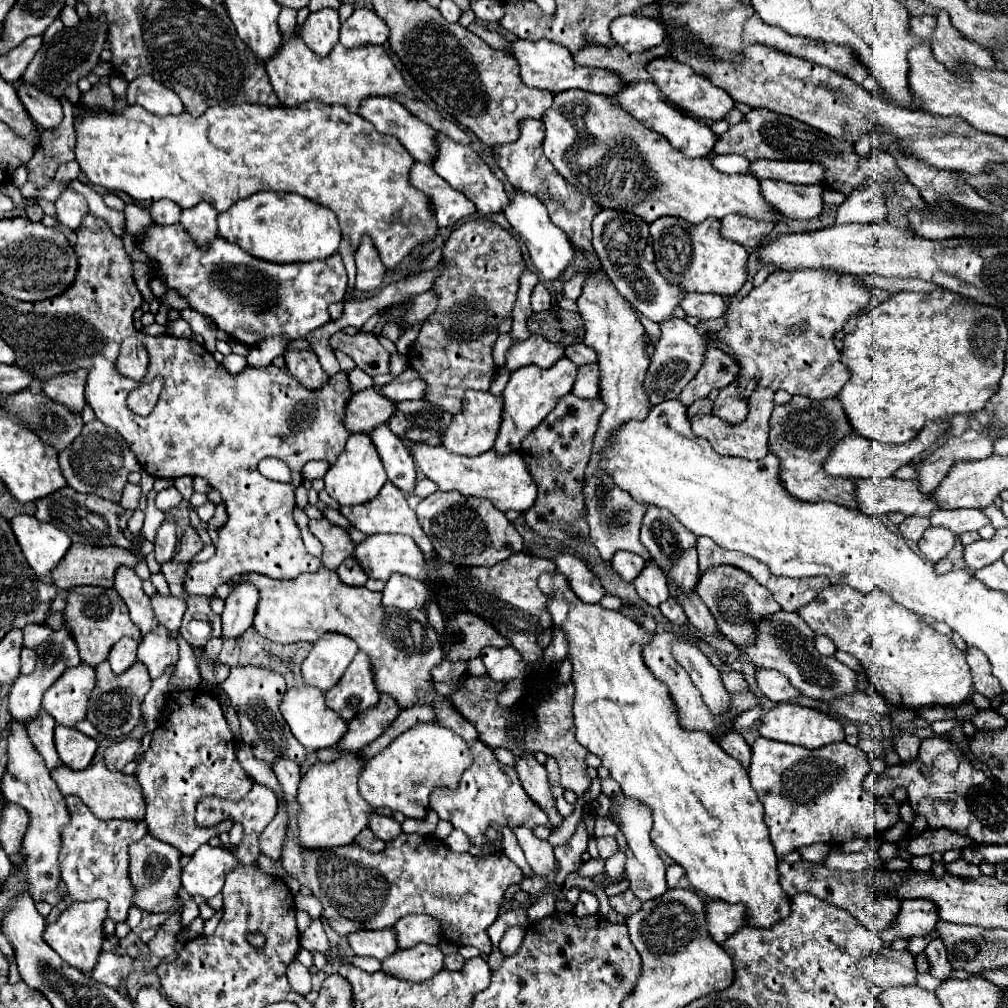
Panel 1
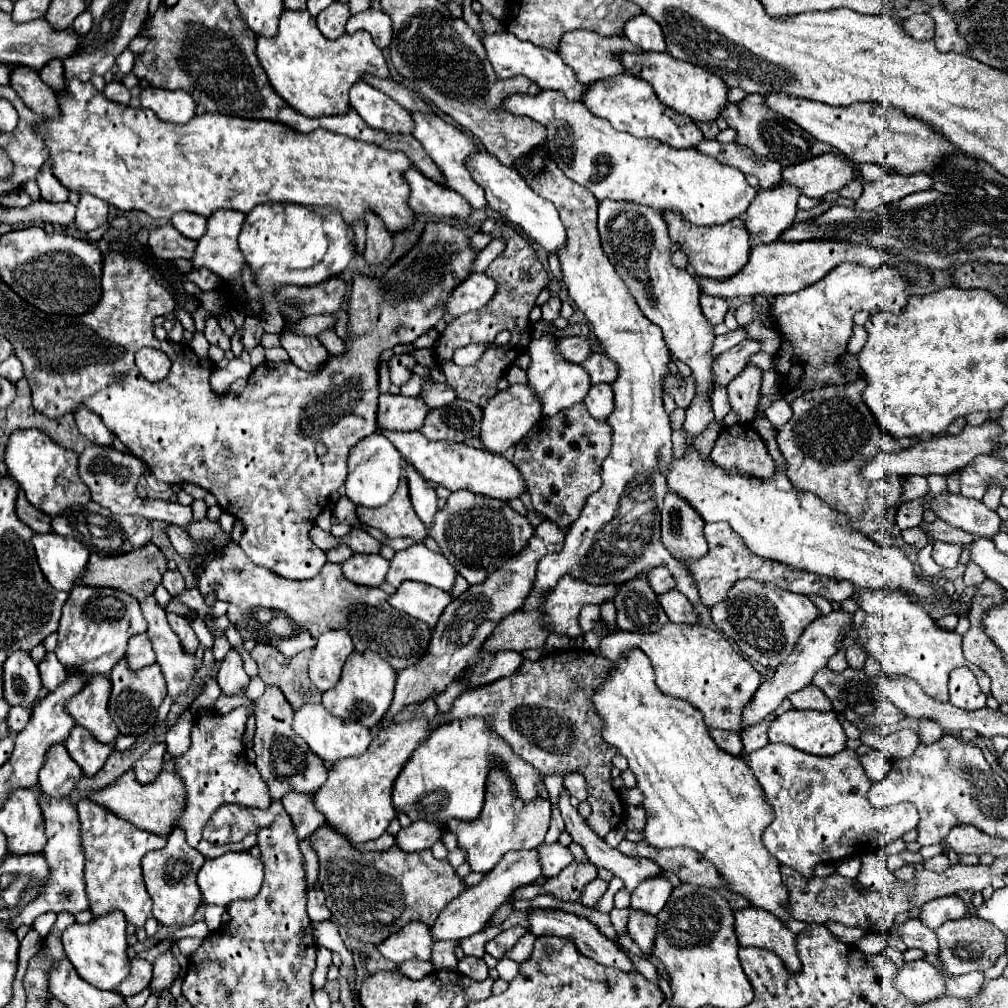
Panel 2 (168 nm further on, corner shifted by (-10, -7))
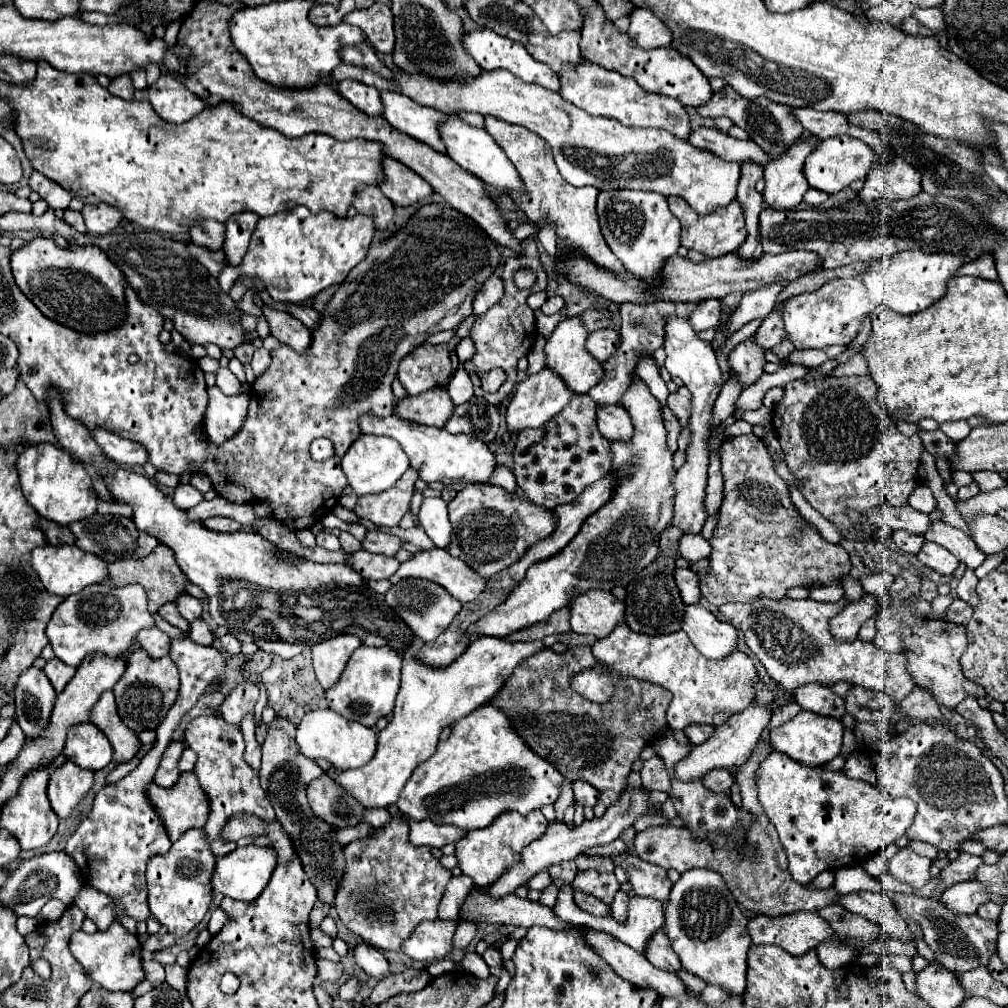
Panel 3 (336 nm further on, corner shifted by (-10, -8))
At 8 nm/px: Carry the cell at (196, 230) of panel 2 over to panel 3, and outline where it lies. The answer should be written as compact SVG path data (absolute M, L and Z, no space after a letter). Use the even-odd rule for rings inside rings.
M200 221L190 231L192 243L206 247L208 251L220 251L224 245L224 237L226 237L226 225L218 225L218 221Z

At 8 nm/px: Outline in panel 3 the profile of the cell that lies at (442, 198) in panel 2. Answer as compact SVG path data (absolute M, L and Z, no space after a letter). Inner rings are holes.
M382 157L382 179L378 181L378 187L394 205L400 207L420 203L432 195L432 187L418 177L418 173L390 157Z

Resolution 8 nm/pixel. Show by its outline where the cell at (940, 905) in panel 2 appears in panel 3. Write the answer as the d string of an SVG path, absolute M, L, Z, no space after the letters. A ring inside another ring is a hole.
M976 879L956 883L942 895L942 903L956 913L976 913L976 909L986 901L990 901L990 893L986 893L986 885Z

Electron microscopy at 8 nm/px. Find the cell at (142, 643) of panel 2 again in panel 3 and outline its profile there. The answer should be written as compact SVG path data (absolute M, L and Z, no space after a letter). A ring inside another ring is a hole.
M158 627L142 629L142 631L138 633L136 641L138 641L140 647L142 647L144 651L148 651L148 655L154 657L154 659L168 655L168 651L170 651L170 637L168 637L164 631L160 631Z

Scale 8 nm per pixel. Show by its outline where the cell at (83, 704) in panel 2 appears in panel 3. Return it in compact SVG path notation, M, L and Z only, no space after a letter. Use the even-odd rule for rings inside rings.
M112 691L102 693L98 705L94 705L94 713L92 713L90 721L110 739L110 743L114 747L114 759L112 759L114 763L124 763L138 755L142 743L140 743L138 735L122 723Z

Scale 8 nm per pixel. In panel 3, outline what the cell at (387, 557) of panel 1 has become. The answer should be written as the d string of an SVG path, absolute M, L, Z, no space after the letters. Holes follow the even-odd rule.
M432 547L414 555L410 561L402 563L390 583L398 583L400 579L420 577L430 579L442 585L450 595L458 597L458 601L468 603L474 601L486 587L486 579L480 577L474 569L470 569L464 561L446 553L446 549Z

